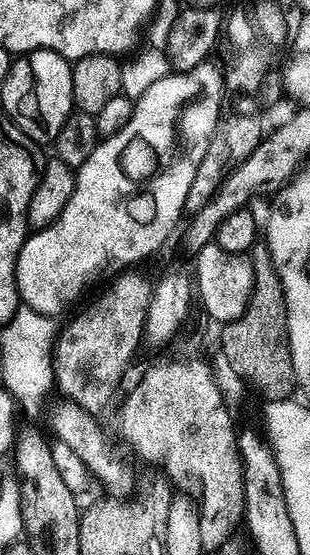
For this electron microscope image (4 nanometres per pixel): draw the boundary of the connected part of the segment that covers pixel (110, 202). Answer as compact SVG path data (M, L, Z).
M209 61L198 65L189 71L178 71L166 74L161 80L155 81L154 85L146 89L139 99L132 104L132 116L130 121L126 121L126 125L116 135L111 135L109 139L101 139L96 144L94 153L90 153L90 157L86 157L86 161L76 171L76 184L74 185L74 193L70 197L70 201L66 201L66 209L62 209L60 218L54 220L48 227L41 227L33 230L28 238L24 240L22 249L18 253L18 261L16 262L16 292L21 297L23 306L32 307L38 313L51 317L59 317L95 279L100 279L103 275L111 276L113 273L123 272L125 269L136 265L139 259L144 259L147 255L152 255L168 238L172 235L172 230L180 223L180 214L186 211L188 207L187 193L190 185L194 182L194 173L198 173L198 165L202 165L202 157L206 157L210 153L208 147L218 135L218 128L222 123L222 114L220 115L220 102L226 96L226 88L224 86L224 76L221 68L214 65L215 62Z

